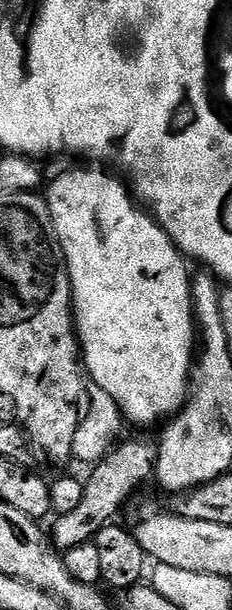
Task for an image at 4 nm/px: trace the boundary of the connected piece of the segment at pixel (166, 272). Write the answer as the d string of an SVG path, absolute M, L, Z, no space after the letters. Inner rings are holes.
M66 171L50 188L48 188L49 186L45 188L44 198L46 206L50 208L52 225L56 229L58 243L62 246L62 253L66 257L66 272L70 274L74 325L80 344L80 355L84 360L85 374L92 380L94 387L104 389L104 393L108 393L108 397L112 397L112 401L116 401L116 405L122 410L122 418L127 424L139 423L140 426L146 427L149 423L159 422L158 424L161 424L163 421L169 420L177 415L188 402L190 368L193 367L196 358L194 302L190 296L192 271L186 268L187 260L178 250L177 245L170 240L166 230L158 224L153 214L147 213L139 206L133 194L128 190L127 184L123 180L122 183L110 175L105 175L102 171Z

